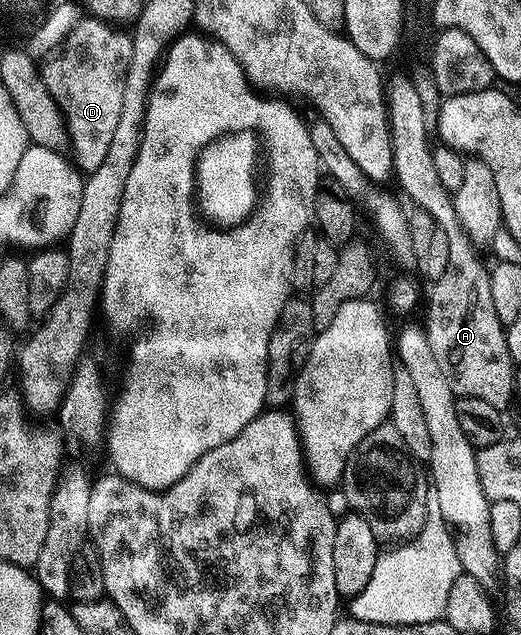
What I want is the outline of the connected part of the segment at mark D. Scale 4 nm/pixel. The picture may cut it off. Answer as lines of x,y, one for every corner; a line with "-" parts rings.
82,18
78,27
73,28
62,41
58,52
40,71
44,78
44,86
48,86
48,94
58,103
58,109
66,120
66,135
69,149
73,152
73,163
79,172
89,174
104,162
104,154
108,154
108,146
112,143
112,134
116,130
116,122
120,119
120,105
124,99
124,78
128,74
128,66
132,59
133,42
125,32
117,32
117,27
97,18

